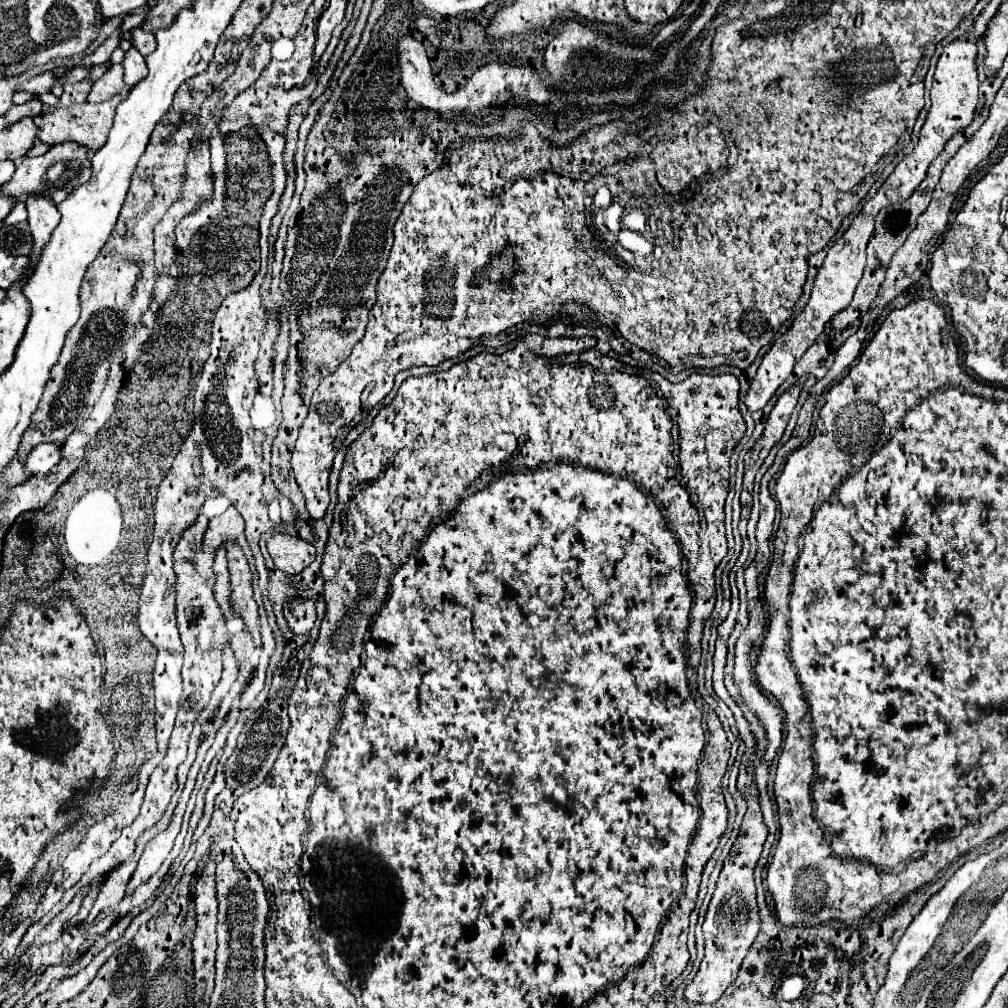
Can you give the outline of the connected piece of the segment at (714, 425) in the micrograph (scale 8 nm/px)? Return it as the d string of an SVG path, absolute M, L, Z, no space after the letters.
M654 373L663 398L678 411L680 431L680 471L690 491L710 491L714 487L728 489L728 461L742 439L746 425L738 411L738 379L734 375L690 375L682 383L670 383Z

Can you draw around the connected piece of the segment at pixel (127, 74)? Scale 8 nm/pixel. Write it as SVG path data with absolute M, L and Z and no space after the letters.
M130 47L130 51L126 51L126 57L122 61L122 67L124 67L124 83L126 83L128 89L132 89L136 83L140 83L148 75L146 61L138 53L136 47Z

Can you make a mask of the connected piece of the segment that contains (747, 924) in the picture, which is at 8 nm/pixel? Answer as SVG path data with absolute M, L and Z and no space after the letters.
M738 781L740 789L744 787L746 793L744 799L748 803L748 811L744 815L744 821L738 831L738 839L734 841L730 855L724 861L724 867L720 871L716 891L712 895L712 901L708 905L706 919L702 923L704 933L704 947L706 955L700 963L700 969L694 977L694 981L684 989L686 1001L694 1003L716 1003L728 985L736 981L736 975L740 971L742 959L746 957L752 941L758 935L760 929L760 917L758 917L758 905L756 905L756 887L754 887L754 867L760 859L762 845L768 835L768 827L762 823L762 811L758 803L758 789L752 781Z

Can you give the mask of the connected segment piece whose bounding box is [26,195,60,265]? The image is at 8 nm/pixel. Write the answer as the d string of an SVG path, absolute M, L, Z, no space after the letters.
M28 195L26 199L28 207L28 225L34 237L34 251L30 255L32 263L36 265L42 253L42 247L48 243L48 237L52 235L52 229L56 229L56 223L60 221L58 207L52 199L40 197L40 195Z

